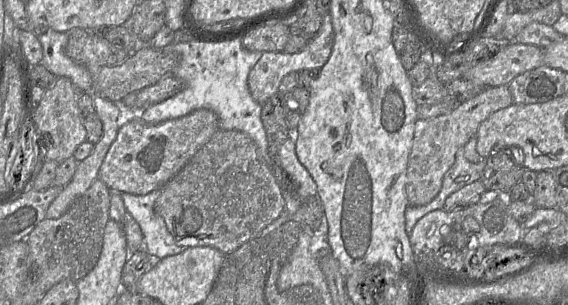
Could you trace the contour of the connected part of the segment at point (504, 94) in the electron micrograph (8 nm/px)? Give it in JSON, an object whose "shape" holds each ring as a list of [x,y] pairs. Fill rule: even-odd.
{"shape":[[[508,86],[485,87],[475,97],[459,103],[450,113],[415,122],[413,143],[408,158],[406,195],[412,206],[429,204],[440,192],[445,173],[456,154],[475,135],[480,124],[492,113],[513,104]]]}

